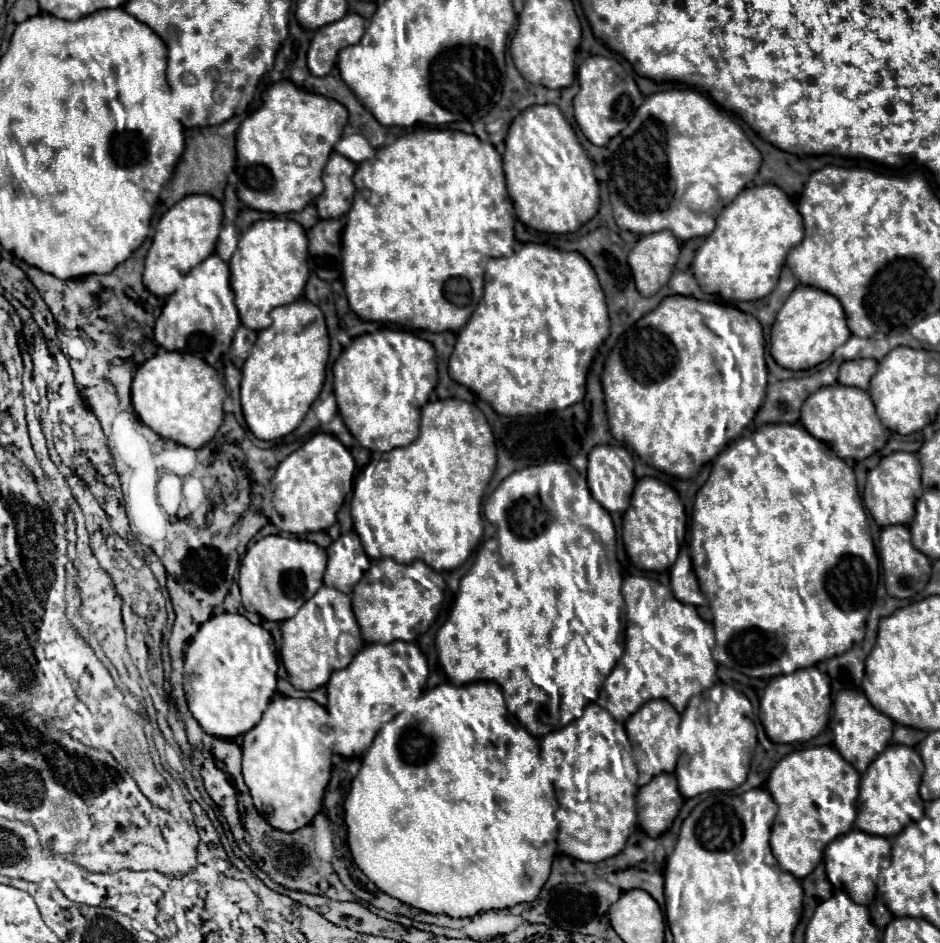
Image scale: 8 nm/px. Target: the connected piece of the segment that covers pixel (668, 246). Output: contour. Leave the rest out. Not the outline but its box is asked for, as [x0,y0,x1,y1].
[628,232,680,296]

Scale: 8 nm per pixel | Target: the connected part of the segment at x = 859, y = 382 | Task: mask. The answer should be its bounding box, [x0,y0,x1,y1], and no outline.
[838,358,876,390]

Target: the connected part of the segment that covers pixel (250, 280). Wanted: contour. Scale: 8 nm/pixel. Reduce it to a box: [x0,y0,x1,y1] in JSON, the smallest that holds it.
[230,218,310,330]

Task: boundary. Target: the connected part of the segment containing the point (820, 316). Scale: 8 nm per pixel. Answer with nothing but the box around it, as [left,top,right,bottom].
[770,286,850,370]

